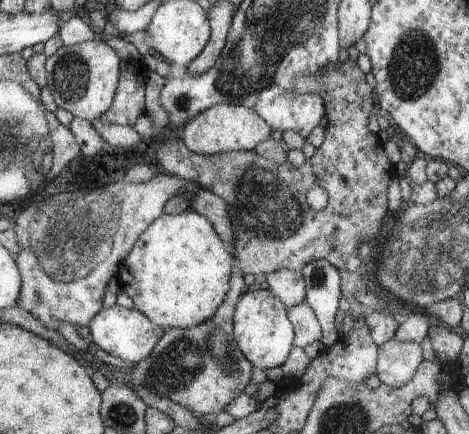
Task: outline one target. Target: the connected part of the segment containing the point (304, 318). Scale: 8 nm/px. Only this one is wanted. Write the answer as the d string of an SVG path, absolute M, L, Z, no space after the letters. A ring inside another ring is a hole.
M300 303L288 308L288 318L290 318L292 328L296 330L294 346L304 349L308 344L322 338L320 323L308 303Z

